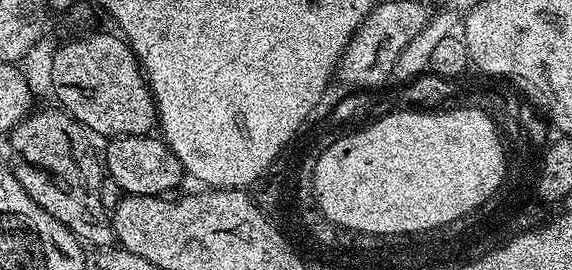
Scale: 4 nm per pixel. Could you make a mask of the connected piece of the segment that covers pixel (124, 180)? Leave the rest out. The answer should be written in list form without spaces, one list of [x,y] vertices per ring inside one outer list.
[[[159,136],[114,137],[105,145],[108,146],[104,149],[104,157],[102,153],[102,165],[107,176],[120,188],[121,194],[134,197],[162,197],[171,194],[171,189],[178,188],[180,180],[185,180],[186,174],[182,163]]]

